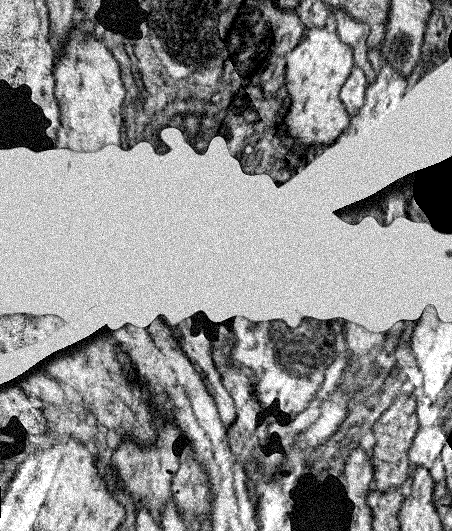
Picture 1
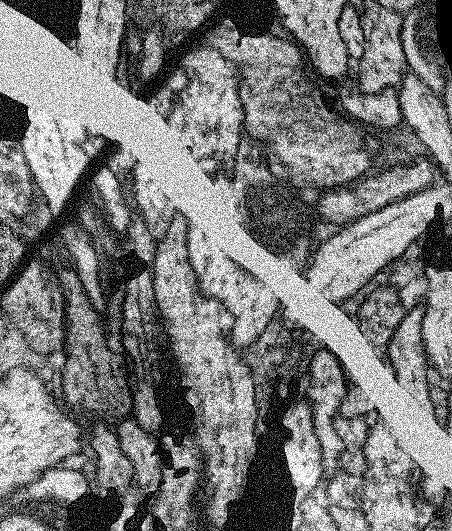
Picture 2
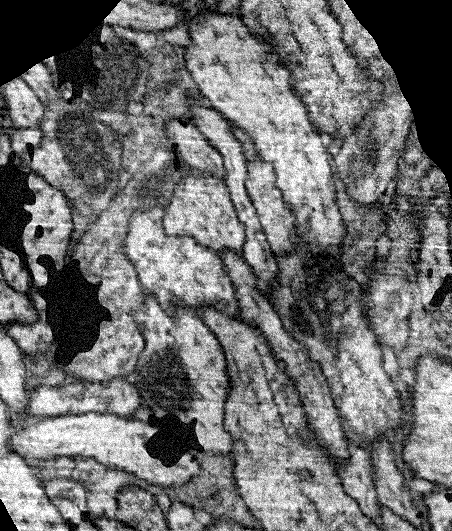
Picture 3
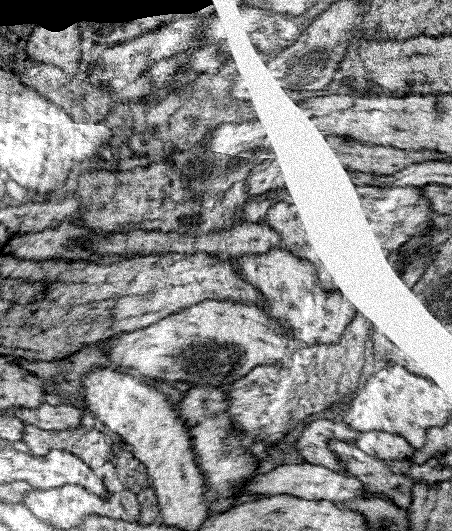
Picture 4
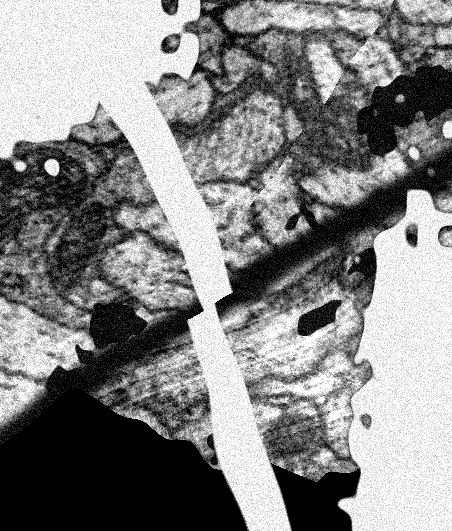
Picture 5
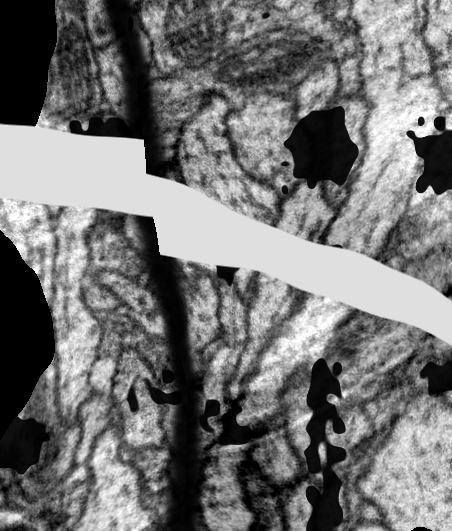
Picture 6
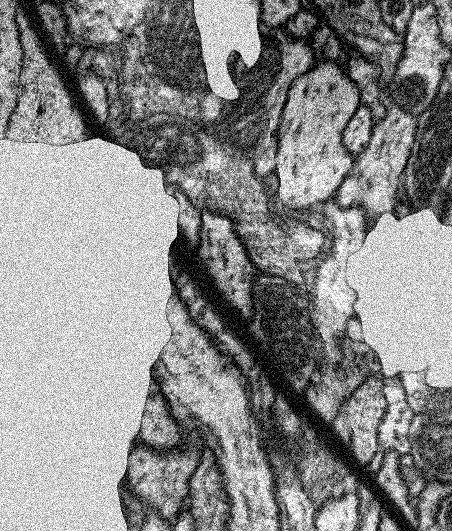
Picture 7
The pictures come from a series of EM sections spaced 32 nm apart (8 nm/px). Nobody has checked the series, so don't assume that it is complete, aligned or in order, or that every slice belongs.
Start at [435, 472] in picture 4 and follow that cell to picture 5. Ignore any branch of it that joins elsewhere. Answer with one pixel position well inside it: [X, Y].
[204, 37]

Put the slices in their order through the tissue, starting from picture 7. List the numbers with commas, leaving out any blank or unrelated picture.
7, 1, 6, 5, 2, 3, 4

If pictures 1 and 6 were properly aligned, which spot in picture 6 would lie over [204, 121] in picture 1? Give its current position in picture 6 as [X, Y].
[255, 53]

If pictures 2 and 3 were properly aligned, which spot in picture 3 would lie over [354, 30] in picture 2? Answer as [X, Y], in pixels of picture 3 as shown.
[11, 268]

